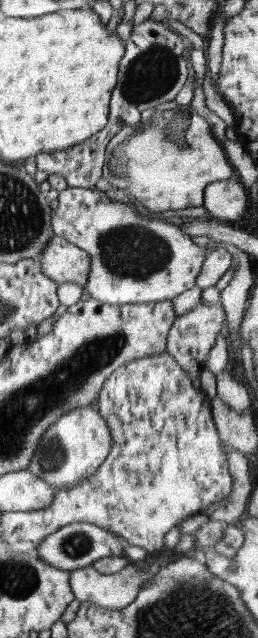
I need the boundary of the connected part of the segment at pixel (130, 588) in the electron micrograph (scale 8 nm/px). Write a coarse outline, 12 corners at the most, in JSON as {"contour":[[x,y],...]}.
{"contour":[[131,562],[101,574],[89,565],[70,572],[81,603],[111,610],[133,602],[156,573]]}

